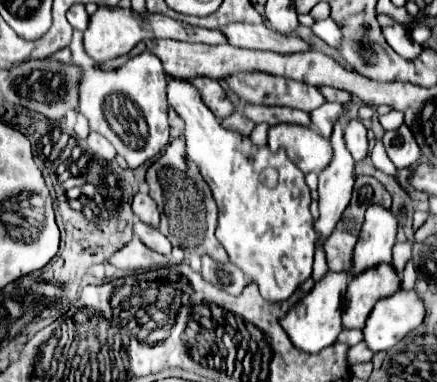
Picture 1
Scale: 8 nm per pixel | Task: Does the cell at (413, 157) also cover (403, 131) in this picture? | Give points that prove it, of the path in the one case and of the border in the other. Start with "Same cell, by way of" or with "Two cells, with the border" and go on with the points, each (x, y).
Same cell, by way of (411, 144)

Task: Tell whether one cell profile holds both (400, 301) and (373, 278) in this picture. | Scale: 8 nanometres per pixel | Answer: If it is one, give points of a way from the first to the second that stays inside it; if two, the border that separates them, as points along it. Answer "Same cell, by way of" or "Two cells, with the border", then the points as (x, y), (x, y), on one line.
Two cells, with the border (362, 329), (375, 304), (379, 303), (379, 300), (387, 299), (387, 296), (391, 296), (391, 294), (400, 289)

